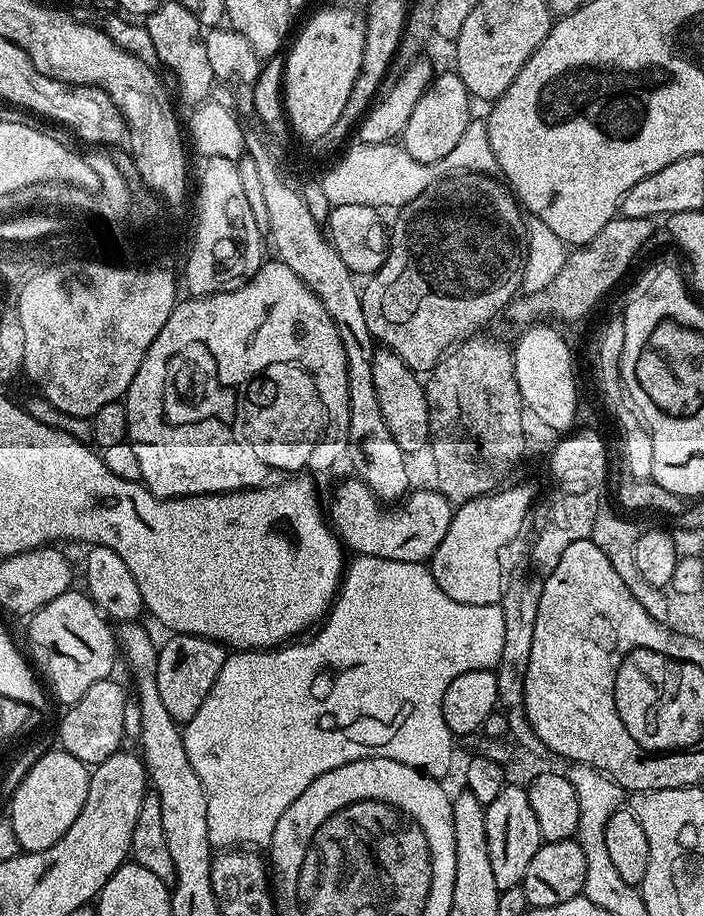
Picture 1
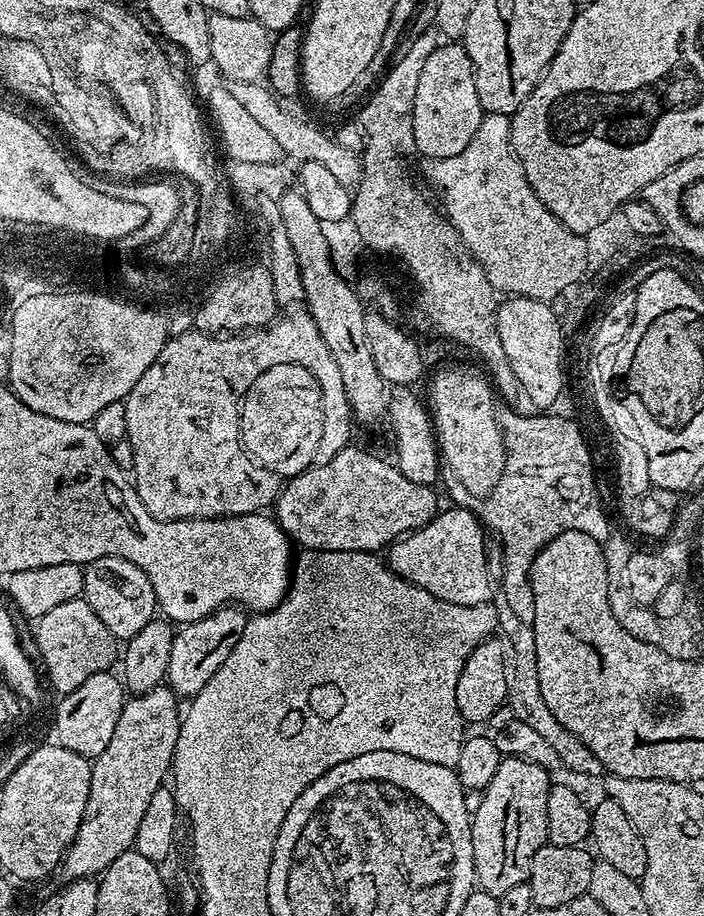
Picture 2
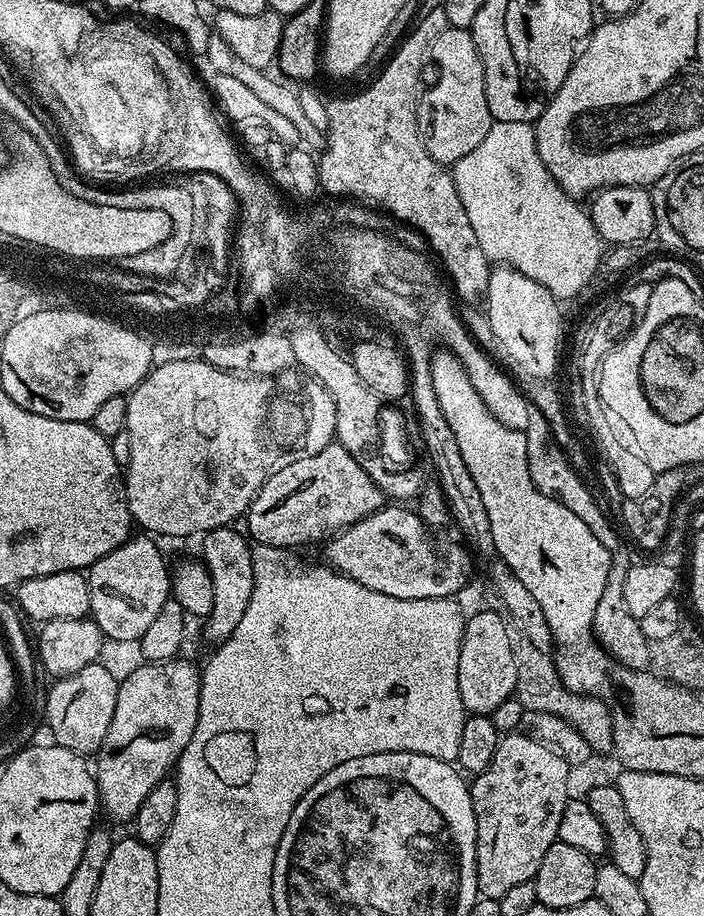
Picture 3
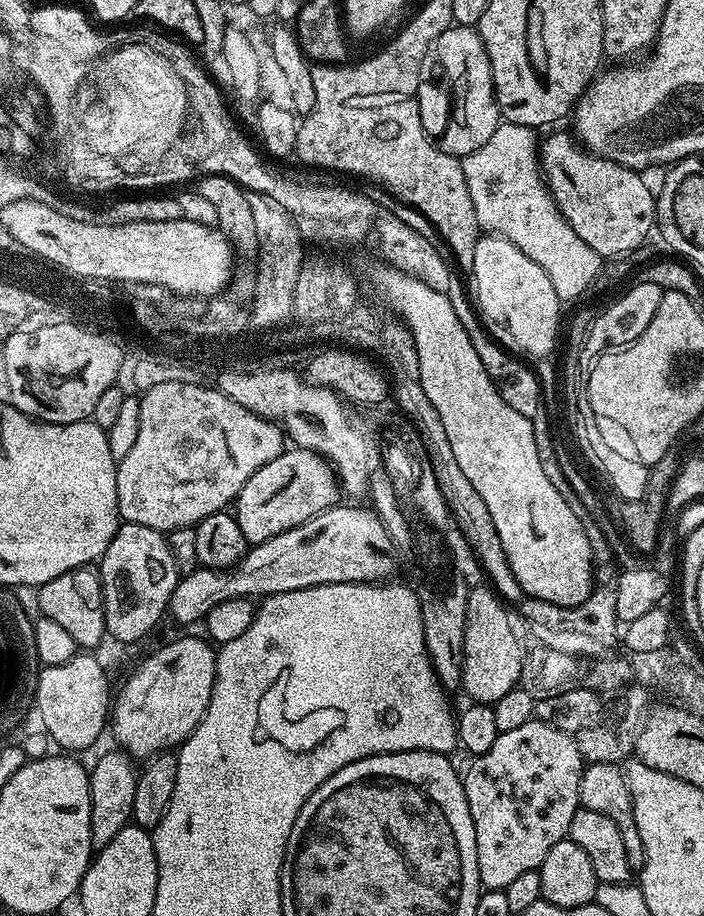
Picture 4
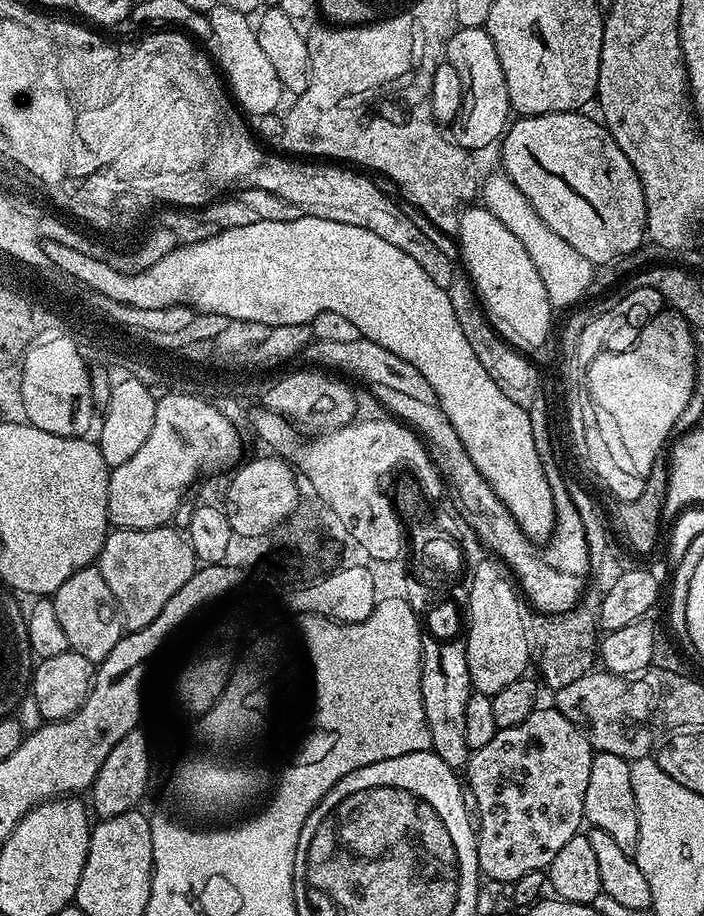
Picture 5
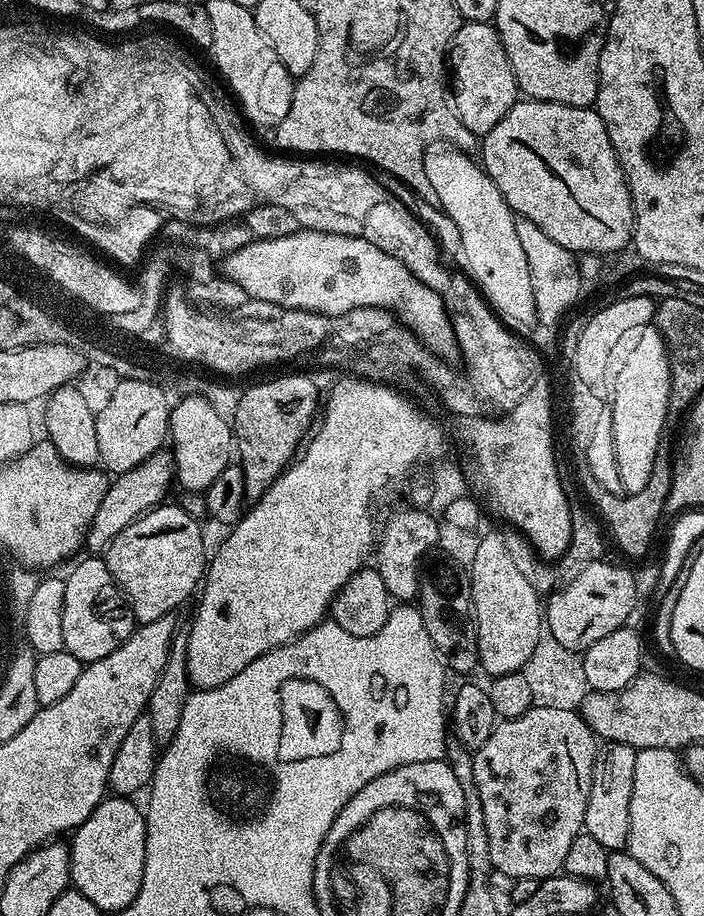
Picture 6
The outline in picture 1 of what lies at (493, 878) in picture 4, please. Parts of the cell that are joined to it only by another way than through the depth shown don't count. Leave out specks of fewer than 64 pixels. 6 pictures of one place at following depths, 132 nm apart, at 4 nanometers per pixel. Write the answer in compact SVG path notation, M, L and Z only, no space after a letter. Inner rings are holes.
M505 783L502 794L494 798L484 809L486 818L486 844L490 850L490 867L494 869L494 882L498 882L501 890L523 885L526 869L534 854L538 854L540 831L538 818L534 818L534 810L530 807L527 787Z

